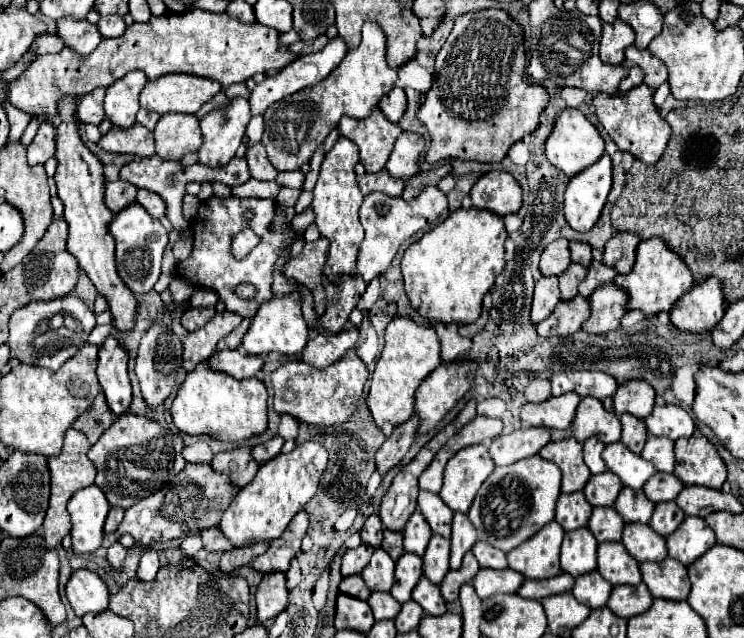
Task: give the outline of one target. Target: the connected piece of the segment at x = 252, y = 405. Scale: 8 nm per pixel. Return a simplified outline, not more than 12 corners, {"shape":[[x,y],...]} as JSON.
{"shape":[[187,374],[169,412],[183,434],[241,442],[267,430],[257,378]]}

